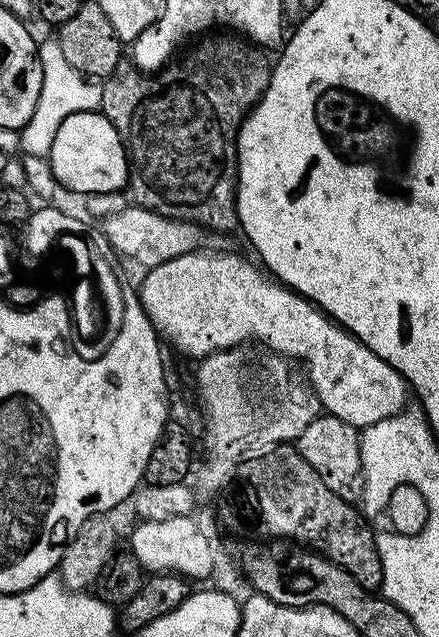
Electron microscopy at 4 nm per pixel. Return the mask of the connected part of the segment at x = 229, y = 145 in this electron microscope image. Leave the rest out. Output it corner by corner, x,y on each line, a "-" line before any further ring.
239,36
231,37
235,38
204,37
199,40
204,42
197,43
184,58
176,57
154,76
133,68
130,61
120,61
119,68
107,75
102,83
99,105
102,117
117,128
119,141
127,152
129,191
134,205
166,218
196,222
211,232
236,229
239,217
235,211
235,141
249,110
256,105
265,88
269,88
273,65
272,59
267,59
258,45

